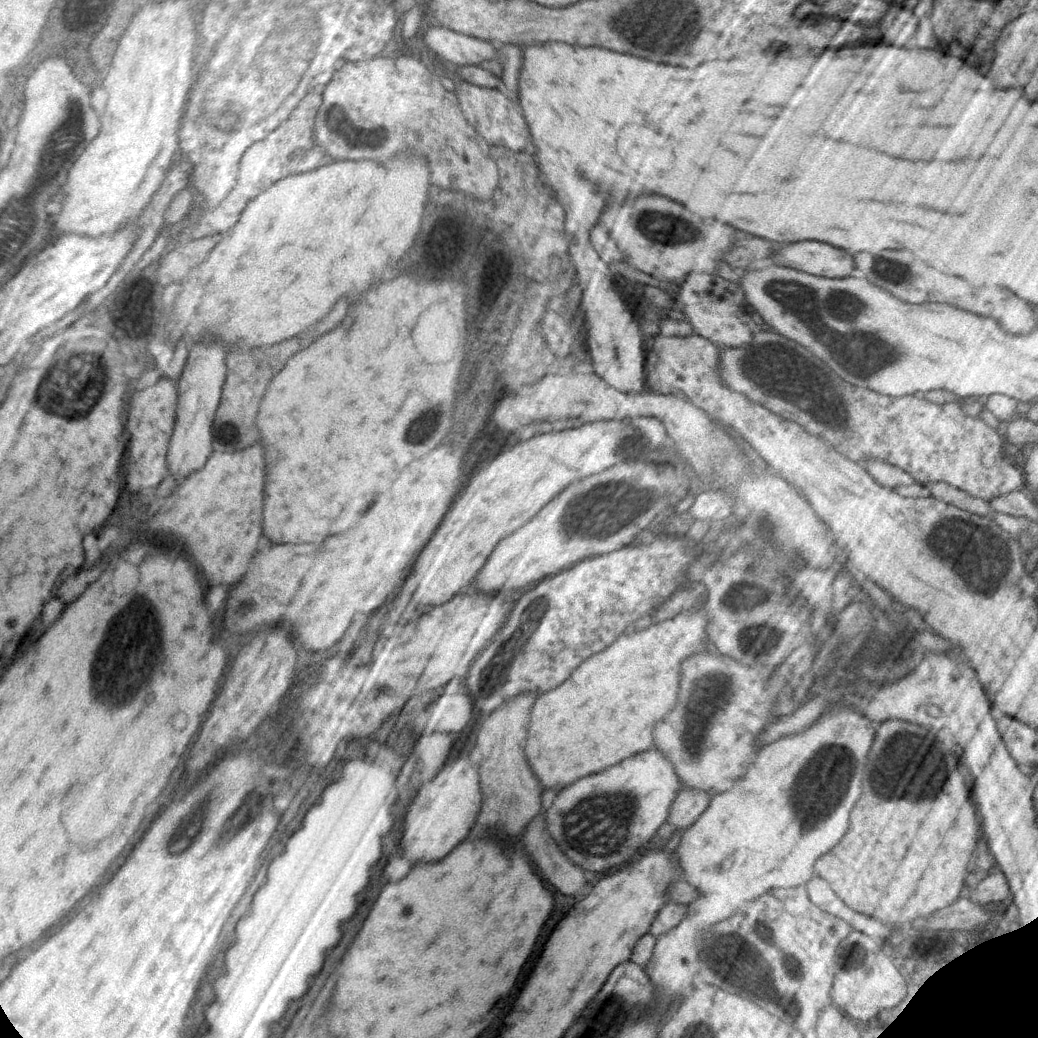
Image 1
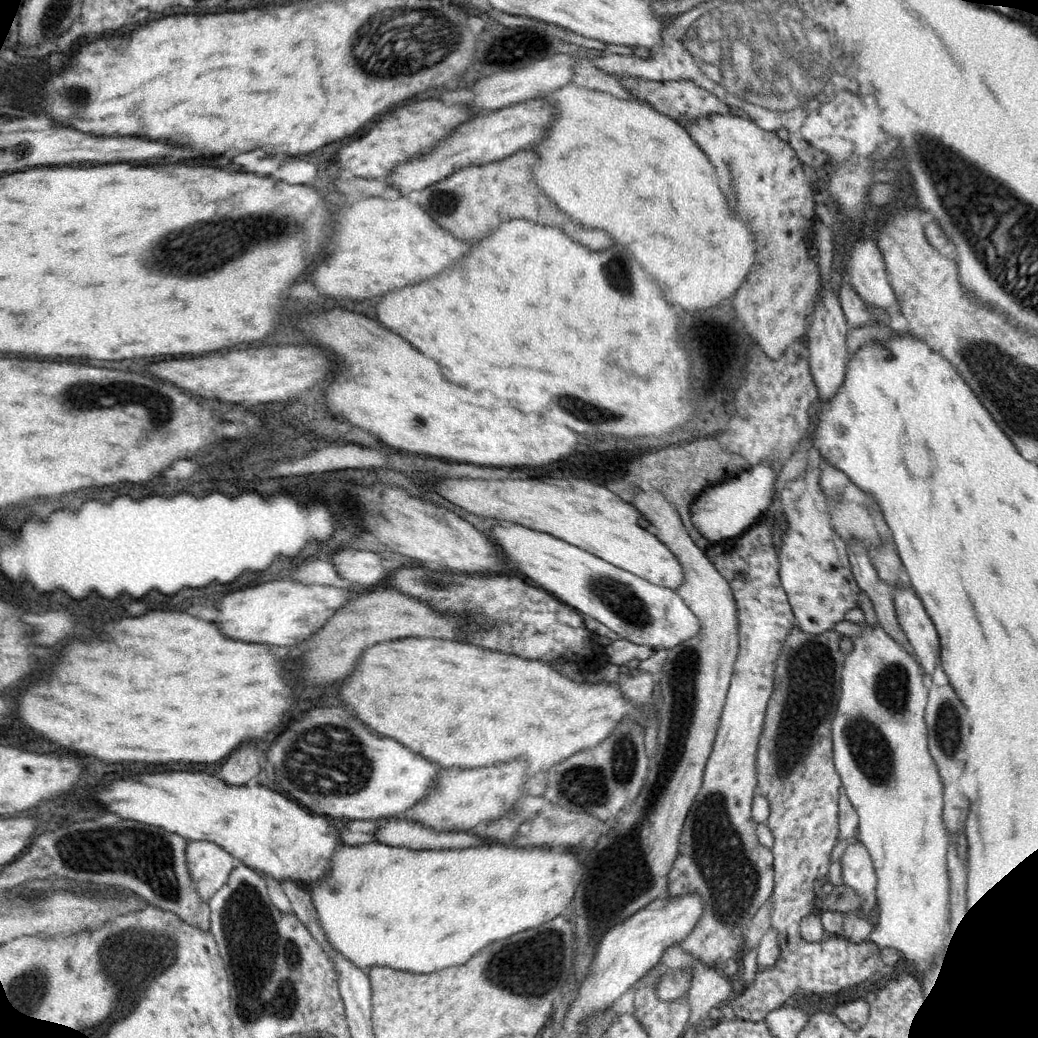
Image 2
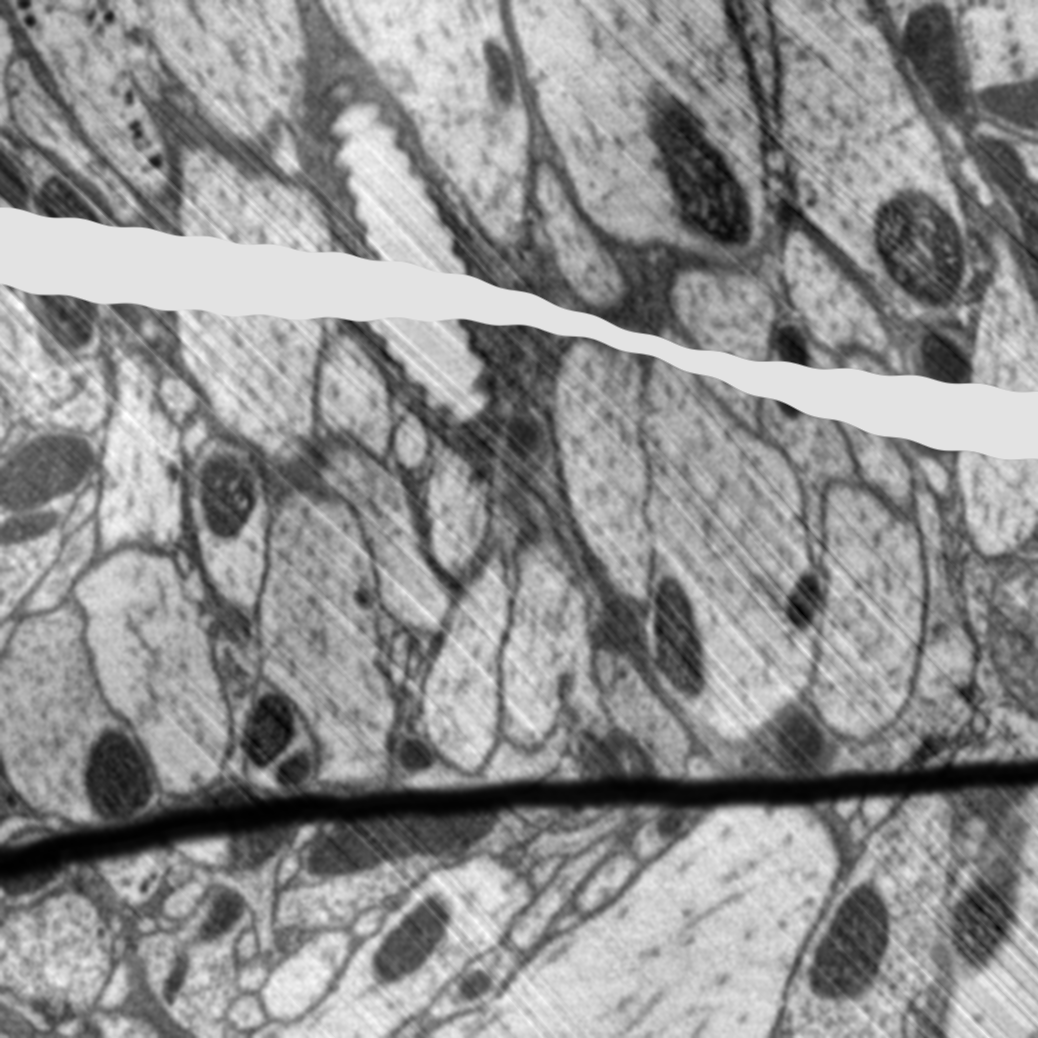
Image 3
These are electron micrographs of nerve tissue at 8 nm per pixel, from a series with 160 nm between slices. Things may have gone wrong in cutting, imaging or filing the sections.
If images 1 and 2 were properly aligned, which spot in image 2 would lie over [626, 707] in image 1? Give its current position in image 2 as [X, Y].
[444, 717]

